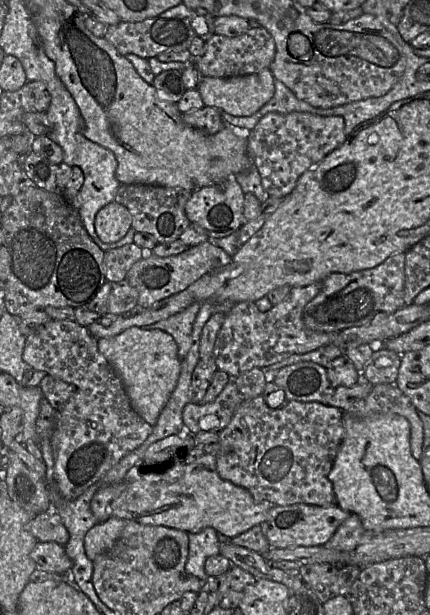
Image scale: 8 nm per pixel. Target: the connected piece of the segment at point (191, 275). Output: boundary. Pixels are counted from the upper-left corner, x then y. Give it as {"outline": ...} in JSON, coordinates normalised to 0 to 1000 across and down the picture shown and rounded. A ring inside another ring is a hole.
{"outline":[[[481,390],[440,402],[414,415],[367,418],[342,410],[330,421],[307,431],[293,446],[293,455],[323,476],[321,496],[344,501],[367,489],[430,472],[474,446],[530,431],[537,423],[540,418],[516,403],[502,400],[491,390]]]}

